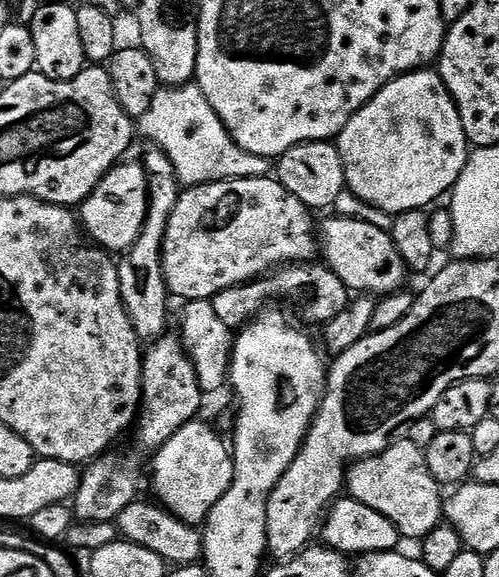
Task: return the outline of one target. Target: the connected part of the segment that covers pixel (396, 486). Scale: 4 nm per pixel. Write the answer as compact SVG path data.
M400 438L389 443L386 451L355 461L346 472L347 493L356 501L360 501L363 505L370 506L372 510L377 510L380 514L385 515L390 522L393 522L403 539L410 538L415 542L427 537L443 519L444 494L441 494L443 492L442 486L430 474L424 453L425 451L420 449L416 443L410 442L407 438Z

